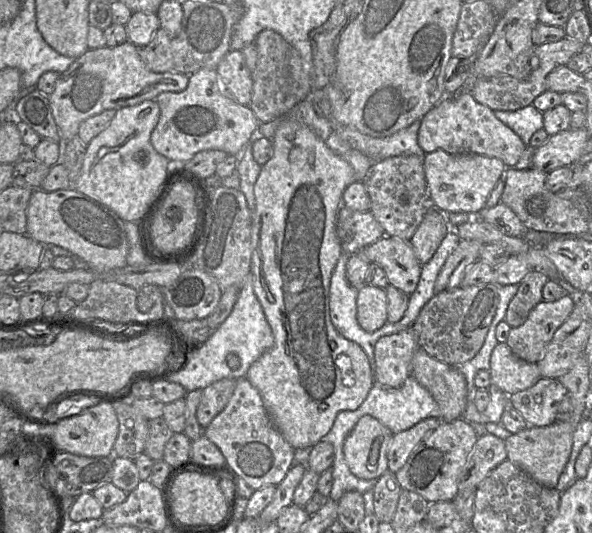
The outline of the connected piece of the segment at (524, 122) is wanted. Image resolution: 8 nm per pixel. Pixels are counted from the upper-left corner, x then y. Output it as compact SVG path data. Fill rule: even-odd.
M532 104L516 111L493 111L495 117L513 130L529 146L532 135L543 129L543 113Z

